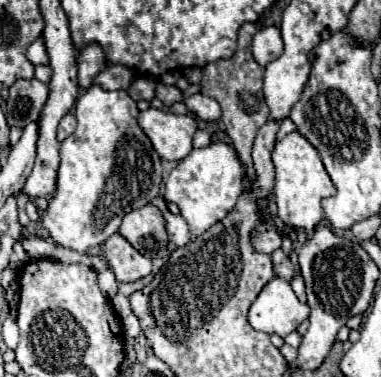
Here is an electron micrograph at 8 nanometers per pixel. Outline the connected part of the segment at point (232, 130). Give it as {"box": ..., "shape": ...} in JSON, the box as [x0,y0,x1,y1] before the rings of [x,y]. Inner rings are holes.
{"box":[202,24,270,190],"shape":[[[244,24],[238,32],[238,48],[236,54],[220,64],[214,64],[214,70],[210,74],[202,72],[202,94],[214,98],[220,108],[222,108],[222,122],[226,124],[226,134],[230,136],[244,168],[246,168],[246,182],[244,186],[250,190],[252,180],[254,180],[254,166],[252,166],[252,144],[256,138],[256,132],[266,124],[270,110],[266,106],[264,94],[262,94],[262,78],[264,78],[264,68],[256,64],[252,58],[252,36],[256,34],[254,24]]]}

